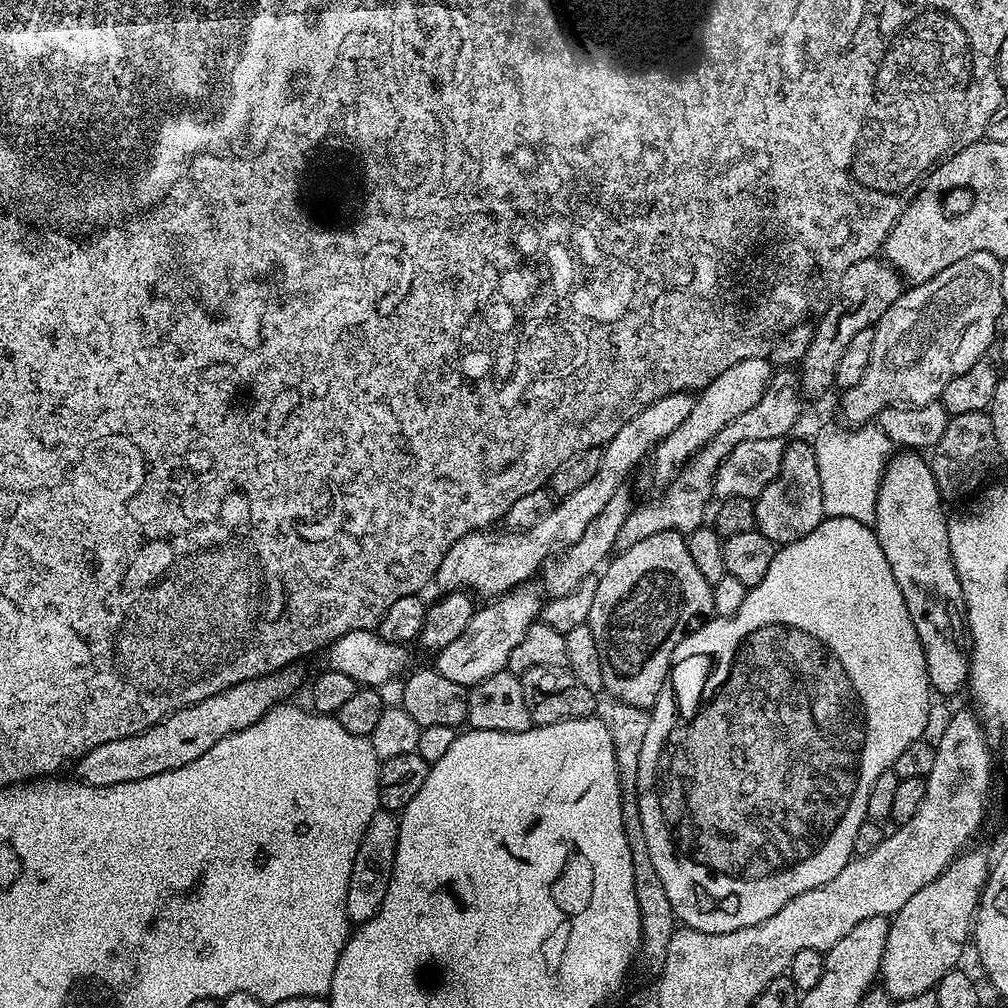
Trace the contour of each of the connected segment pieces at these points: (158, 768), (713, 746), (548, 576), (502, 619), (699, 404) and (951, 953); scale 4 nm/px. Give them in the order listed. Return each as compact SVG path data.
M289 666L281 668L278 672L271 672L268 676L238 682L202 702L171 712L166 719L159 720L153 728L148 728L144 732L133 736L120 736L114 742L102 742L102 746L94 746L94 750L90 750L75 761L74 767L77 772L75 775L83 783L92 784L96 788L109 788L122 782L138 782L138 778L150 778L154 774L162 774L166 770L178 770L182 766L194 762L194 758L202 758L202 754L206 754L206 750L210 750L210 746L222 742L224 736L234 734L238 730L246 730L246 726L254 726L254 722L258 722L258 718L265 716L277 704L287 701L291 697L288 695L300 684L300 676L294 669L295 667Z
M827 517L806 538L798 538L798 542L785 544L777 551L774 562L770 562L770 570L766 570L766 578L758 582L758 586L748 589L746 602L738 609L736 616L722 616L701 623L695 630L689 631L684 641L677 646L672 655L672 668L668 672L668 680L662 686L662 694L658 694L656 705L650 709L649 726L643 740L642 754L638 756L637 794L640 797L642 827L646 834L646 843L650 848L651 861L662 878L663 889L670 898L673 914L683 927L693 928L706 934L726 934L746 926L754 926L758 922L766 922L770 914L778 914L786 902L798 898L798 894L806 894L806 890L814 890L818 886L826 886L830 878L838 878L848 861L854 856L854 838L858 835L858 826L867 817L866 798L870 798L870 786L874 786L874 778L878 774L889 771L898 754L910 746L910 742L921 739L928 728L928 667L924 657L924 647L918 638L918 630L914 630L914 622L910 618L910 610L906 610L906 598L902 598L902 590L898 590L898 582L894 578L894 570L890 570L890 562L886 562L886 554L882 554L882 546L878 542L875 531L862 522L854 522L854 518Z
M627 487L614 490L614 498L610 498L610 502L606 502L606 506L592 519L590 526L586 526L582 538L578 538L578 542L573 544L563 545L559 551L548 557L542 569L542 592L545 597L570 594L570 590L574 590L574 586L578 586L582 578L590 578L601 571L602 565L613 555L618 530L622 530L622 522L626 522L626 518L633 510L634 501L628 491Z
M521 586L513 588L510 592L505 592L502 596L497 596L485 608L477 607L470 618L470 626L466 626L466 630L462 630L462 634L458 634L458 638L454 638L454 642L450 642L446 647L439 649L435 653L436 661L434 667L437 672L446 674L446 678L450 678L450 682L458 682L465 686L471 686L482 682L486 678L490 678L490 674L498 674L505 671L508 666L508 659L514 650L514 646L518 646L518 642L522 642L522 634L526 634L526 630L534 623L537 623L542 607L542 596L539 591L536 592L532 586Z
M763 356L746 358L730 366L730 370L718 374L714 382L700 389L692 401L692 409L686 422L682 422L682 426L678 426L674 434L670 434L661 444L656 445L650 453L652 476L660 486L667 486L696 452L702 450L702 446L706 446L706 442L710 442L719 432L726 430L726 426L730 426L730 422L734 422L738 414L746 414L746 410L758 406L758 398L762 398L774 375L774 368L771 368L768 362Z
M961 851L941 876L934 878L930 886L922 886L922 890L891 917L879 979L893 1001L933 991L936 983L961 963L964 943L967 940L969 943L980 895L984 893L990 871L990 856L988 860L984 852L968 851Z

